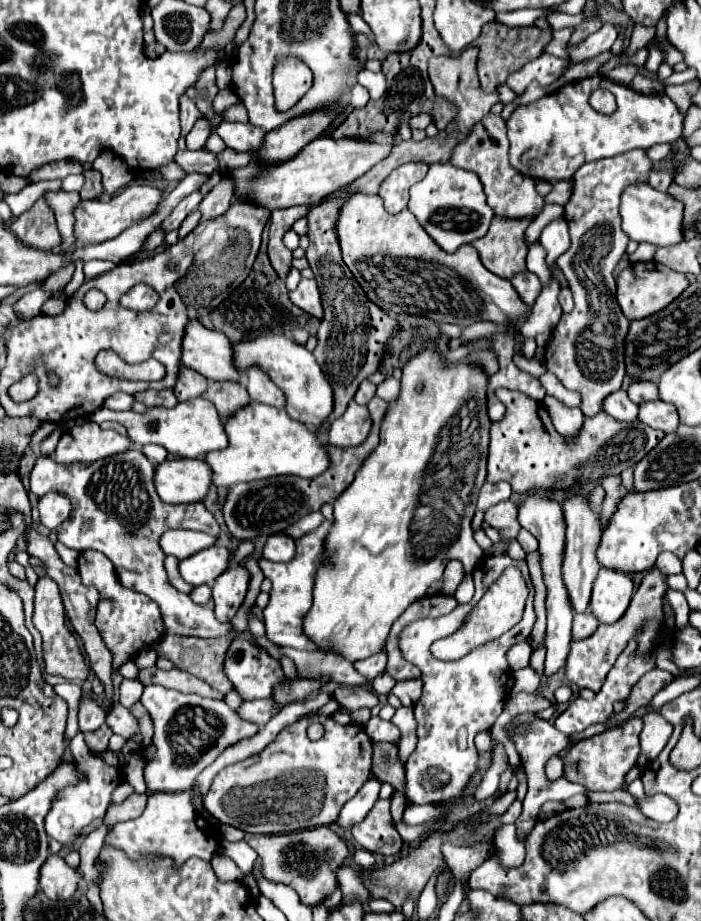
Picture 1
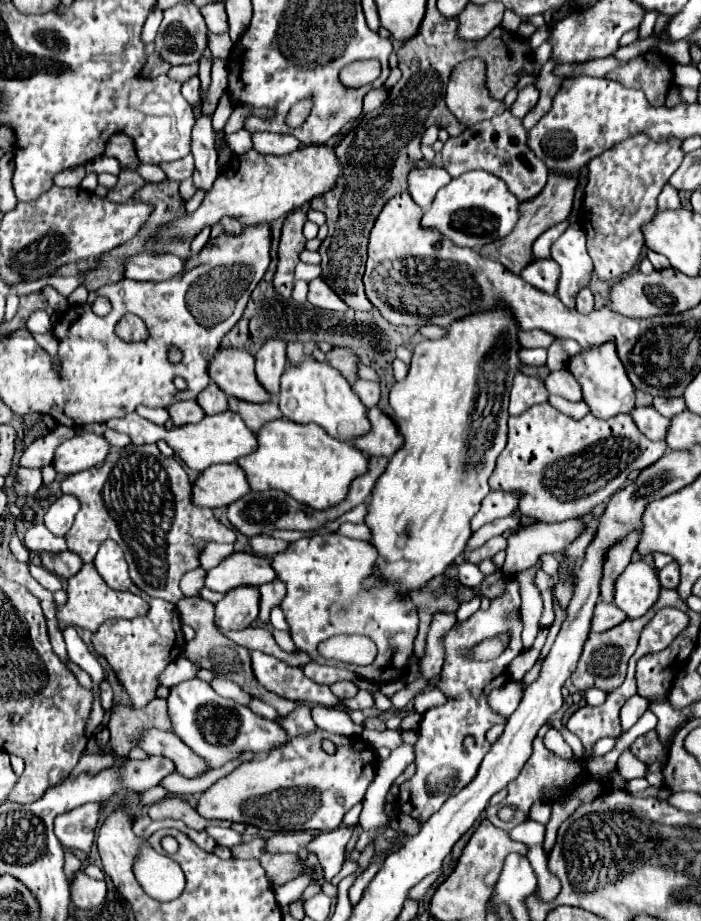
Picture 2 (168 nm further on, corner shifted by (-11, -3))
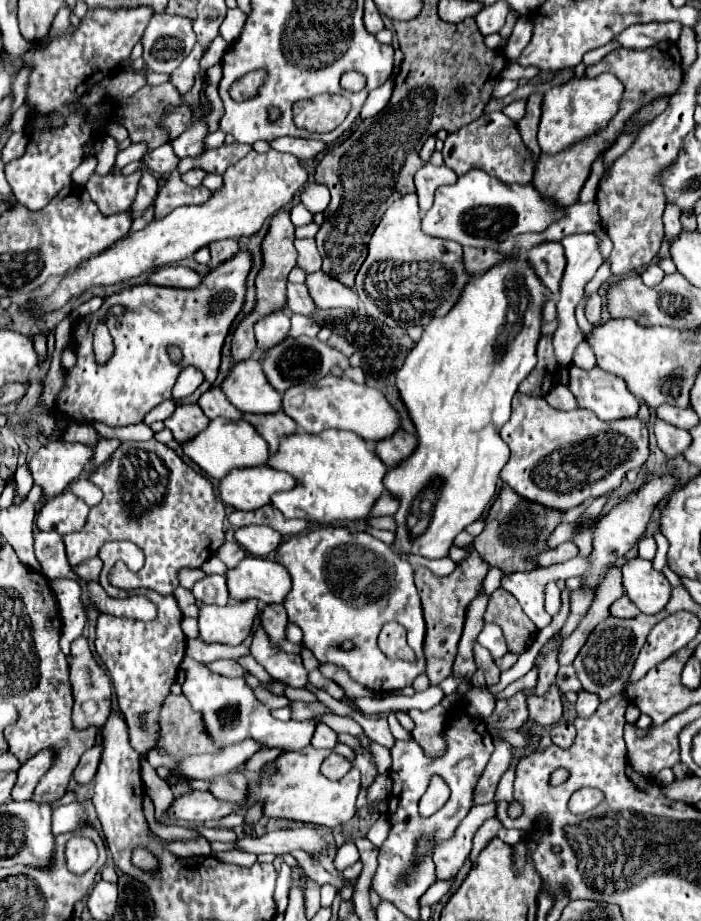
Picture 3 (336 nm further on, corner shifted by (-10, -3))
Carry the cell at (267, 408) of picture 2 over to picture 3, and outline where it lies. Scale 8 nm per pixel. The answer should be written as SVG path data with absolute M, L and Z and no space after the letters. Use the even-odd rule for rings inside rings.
M277 412L277 414L267 414L267 416L255 416L255 414L245 414L245 420L251 422L257 432L267 440L271 454L277 452L281 438L297 432L297 424L285 414L285 412Z

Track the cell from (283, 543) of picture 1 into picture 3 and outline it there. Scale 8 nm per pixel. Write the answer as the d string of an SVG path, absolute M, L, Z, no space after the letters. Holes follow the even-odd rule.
M251 524L235 530L235 540L251 554L251 556L267 556L281 544L281 534L273 528Z

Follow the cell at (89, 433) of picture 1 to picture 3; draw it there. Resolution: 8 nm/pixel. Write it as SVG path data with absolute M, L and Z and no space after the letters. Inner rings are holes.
M53 440L37 450L27 462L33 482L41 486L43 498L59 496L73 480L79 478L85 464L89 464L93 450L87 444Z

